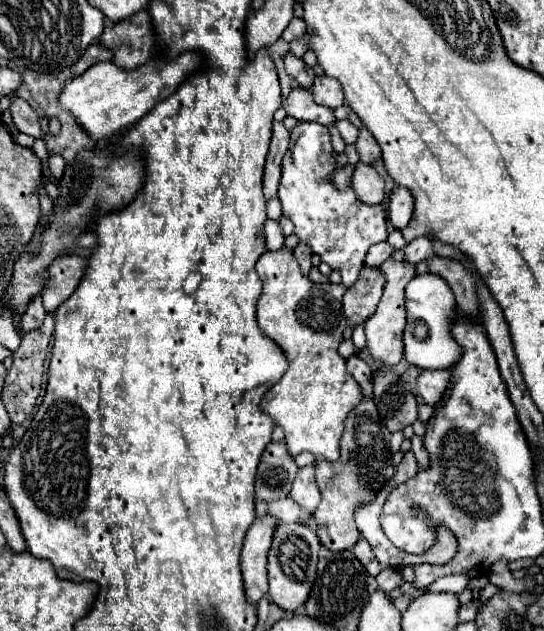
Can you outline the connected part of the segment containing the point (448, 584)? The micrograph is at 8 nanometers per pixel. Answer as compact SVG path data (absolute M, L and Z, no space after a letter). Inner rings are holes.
M456 574L456 576L444 576L444 578L438 578L434 584L430 584L426 590L424 590L424 594L426 592L454 592L454 594L458 594L458 592L462 592L466 586L468 586L468 576L460 576L460 574Z

